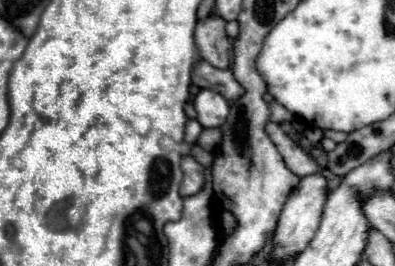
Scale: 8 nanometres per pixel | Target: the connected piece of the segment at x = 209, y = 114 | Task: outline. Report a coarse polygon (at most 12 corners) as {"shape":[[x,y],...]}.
{"shape":[[212,90],[194,98],[196,120],[220,128],[230,112],[226,98]]}

